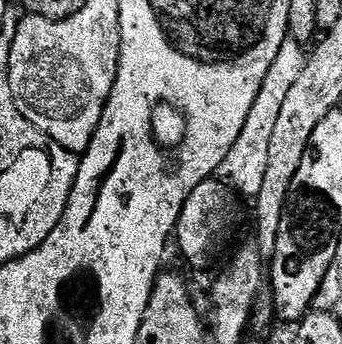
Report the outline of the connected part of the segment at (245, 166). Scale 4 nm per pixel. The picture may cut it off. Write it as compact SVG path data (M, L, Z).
M287 39L283 47L279 47L279 55L275 55L275 63L271 63L271 71L267 71L263 87L259 87L259 95L255 95L251 115L247 115L247 123L243 123L239 139L235 139L235 147L227 151L227 159L223 159L223 163L217 168L216 176L232 186L242 198L245 196L256 199L259 187L263 187L263 175L267 171L267 151L271 151L271 135L279 119L279 111L283 108L291 87L299 79L299 75L303 75L306 60L306 50L297 41Z

